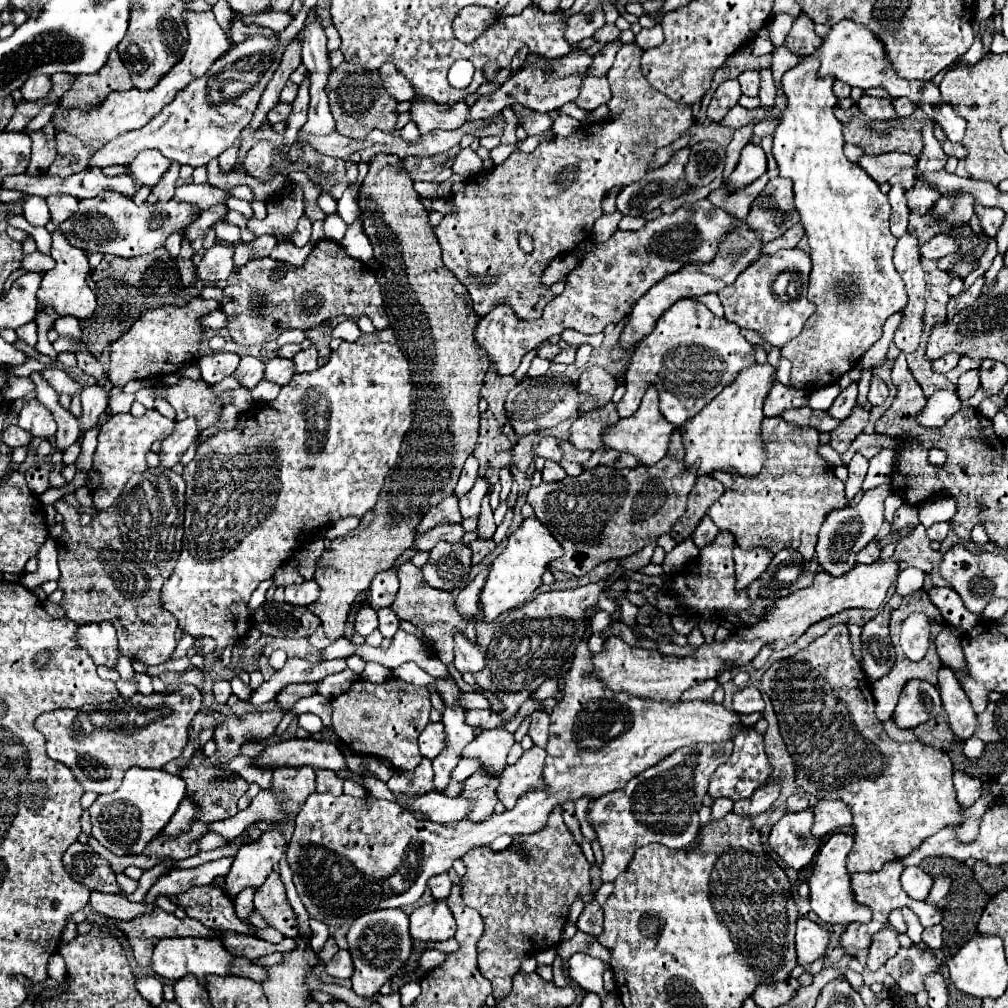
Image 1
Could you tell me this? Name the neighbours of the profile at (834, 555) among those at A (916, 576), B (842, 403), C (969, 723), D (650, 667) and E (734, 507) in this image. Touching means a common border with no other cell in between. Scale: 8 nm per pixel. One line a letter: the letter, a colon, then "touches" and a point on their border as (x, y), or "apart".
A: apart
B: apart
C: apart
D: touches (837, 576)
E: touches (821, 526)

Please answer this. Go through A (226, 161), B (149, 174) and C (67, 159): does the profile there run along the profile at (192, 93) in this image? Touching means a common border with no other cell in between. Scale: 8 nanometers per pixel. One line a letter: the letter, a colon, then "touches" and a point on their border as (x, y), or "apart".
A: touches (228, 147)
B: touches (150, 148)
C: touches (94, 153)

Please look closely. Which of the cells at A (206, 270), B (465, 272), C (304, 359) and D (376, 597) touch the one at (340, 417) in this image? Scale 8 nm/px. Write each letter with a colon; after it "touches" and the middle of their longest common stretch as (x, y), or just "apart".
A: apart
B: apart
C: touches (306, 372)
D: apart

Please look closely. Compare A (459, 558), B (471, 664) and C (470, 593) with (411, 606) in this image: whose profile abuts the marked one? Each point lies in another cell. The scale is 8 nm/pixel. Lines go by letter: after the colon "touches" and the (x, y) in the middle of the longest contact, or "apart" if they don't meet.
A: touches (431, 585)
B: touches (454, 643)
C: touches (462, 613)

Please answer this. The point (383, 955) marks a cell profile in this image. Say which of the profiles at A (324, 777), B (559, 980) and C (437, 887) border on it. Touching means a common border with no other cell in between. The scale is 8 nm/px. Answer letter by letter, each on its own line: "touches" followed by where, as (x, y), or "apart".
A: apart
B: apart
C: apart

